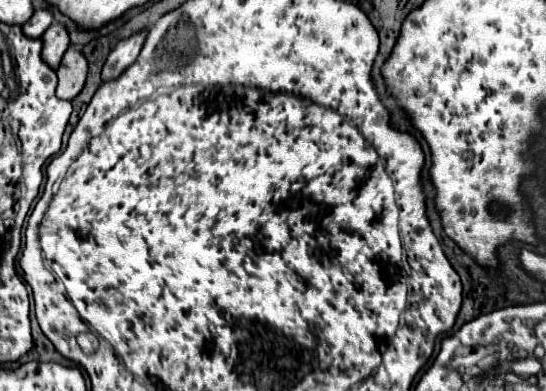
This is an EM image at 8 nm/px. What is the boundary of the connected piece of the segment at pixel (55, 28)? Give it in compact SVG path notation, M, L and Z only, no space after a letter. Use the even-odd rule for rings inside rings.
M57 23L57 25L51 25L45 33L43 33L43 59L53 67L57 69L63 53L67 51L69 47L69 33L65 29L63 23Z

